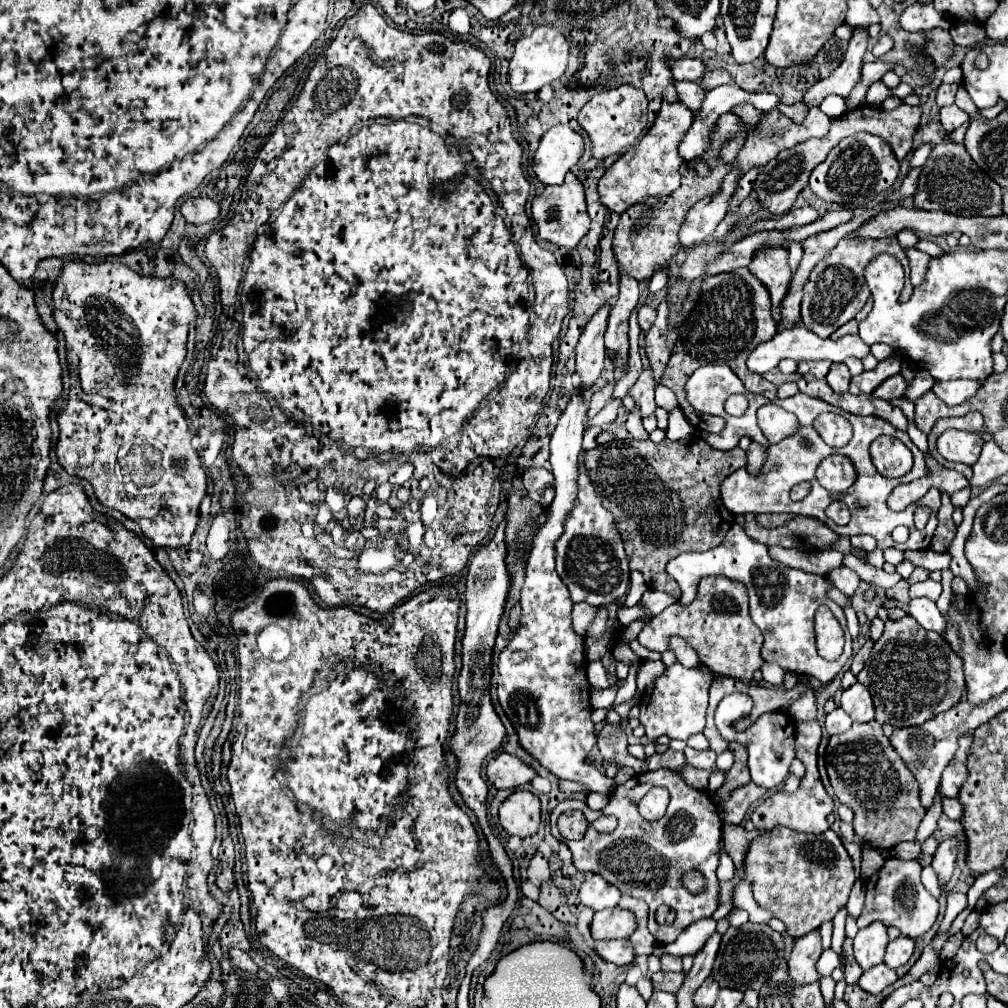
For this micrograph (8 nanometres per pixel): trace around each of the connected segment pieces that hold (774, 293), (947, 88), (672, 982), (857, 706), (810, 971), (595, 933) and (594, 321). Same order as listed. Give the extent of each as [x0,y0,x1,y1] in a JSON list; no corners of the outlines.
[[748,245,792,309],[936,83,958,107],[650,971,684,993],[840,683,874,723],[788,931,822,985],[592,907,636,939],[576,305,610,389]]

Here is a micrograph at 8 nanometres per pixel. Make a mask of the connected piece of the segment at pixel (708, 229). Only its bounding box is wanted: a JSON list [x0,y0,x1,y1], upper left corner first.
[680,171,738,249]

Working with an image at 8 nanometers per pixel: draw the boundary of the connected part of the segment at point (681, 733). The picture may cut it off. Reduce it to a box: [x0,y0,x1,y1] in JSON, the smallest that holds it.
[640,663,714,741]

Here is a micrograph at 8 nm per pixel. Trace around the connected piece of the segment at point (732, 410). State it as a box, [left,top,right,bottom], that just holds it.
[725,394,748,416]

